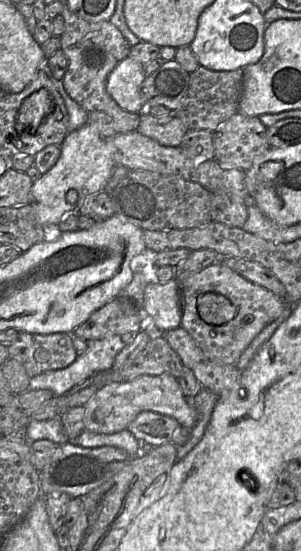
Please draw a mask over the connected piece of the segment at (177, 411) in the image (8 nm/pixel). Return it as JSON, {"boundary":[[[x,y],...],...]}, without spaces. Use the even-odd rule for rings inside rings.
{"boundary":[[[142,375],[127,382],[113,382],[103,386],[84,405],[85,430],[97,434],[113,434],[126,430],[143,411],[152,411],[176,419],[186,428],[193,428],[198,415],[194,406],[186,403],[179,380],[172,375]]]}

